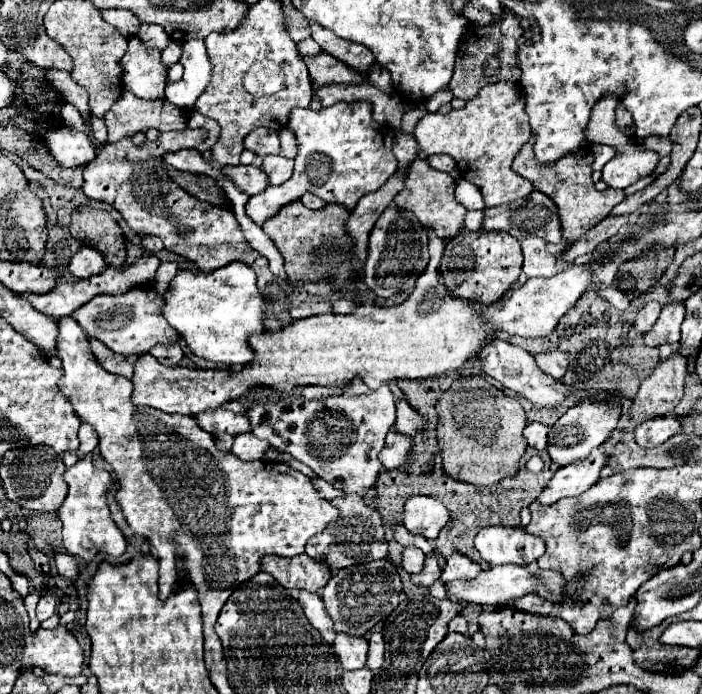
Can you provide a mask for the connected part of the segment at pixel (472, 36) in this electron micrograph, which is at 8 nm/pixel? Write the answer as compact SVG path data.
M502 7L500 17L490 23L490 25L476 25L470 23L456 53L456 65L454 65L454 75L450 81L450 91L454 97L470 101L484 85L498 83L498 81L518 81L520 79L520 69L516 61L516 51L518 51L518 37L524 33L518 17Z

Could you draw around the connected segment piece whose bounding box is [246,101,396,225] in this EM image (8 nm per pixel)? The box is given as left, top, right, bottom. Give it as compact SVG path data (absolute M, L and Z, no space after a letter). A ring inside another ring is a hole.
M340 101L318 111L308 107L292 109L286 127L298 141L294 175L284 185L278 185L276 191L262 191L248 199L246 215L256 225L262 225L270 215L276 215L282 205L290 203L290 199L300 199L306 191L326 203L346 205L352 211L362 195L376 191L396 171L396 157L390 149L394 133L372 121L372 111L366 101Z

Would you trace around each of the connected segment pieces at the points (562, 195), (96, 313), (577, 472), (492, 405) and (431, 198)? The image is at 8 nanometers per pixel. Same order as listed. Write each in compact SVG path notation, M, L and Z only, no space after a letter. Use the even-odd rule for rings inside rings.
M534 137L520 149L520 155L514 159L512 167L518 175L530 179L538 191L546 193L556 203L558 215L560 215L560 221L564 227L564 245L570 245L570 243L574 243L574 239L578 239L578 235L584 235L584 231L588 231L590 227L600 223L610 213L610 209L624 199L624 193L620 189L596 191L592 177L590 177L592 175L590 147L586 147L586 151L568 155L566 159L560 159L558 163L540 165L540 163L536 163L536 159L532 155L532 143L534 143Z
M146 283L132 287L124 295L96 295L90 303L80 307L72 317L80 323L80 327L88 335L100 339L114 353L128 357L128 355L148 353L158 343L162 345L182 343L182 335L174 327L170 327L170 323L162 315L164 305L166 305L164 295L158 295L156 289L150 283Z
M594 449L582 463L572 463L570 467L562 467L550 479L538 501L542 505L550 505L562 497L576 497L592 487L598 479L602 469L608 465L608 455Z
M468 375L458 377L452 387L442 393L436 411L440 415L436 437L442 451L444 471L450 477L474 485L492 485L518 473L520 457L528 445L522 435L526 415L520 401L508 397L484 377Z
M416 159L410 165L406 187L394 197L394 203L398 207L412 211L428 231L432 231L440 239L446 239L458 235L458 231L464 227L464 215L466 215L466 209L454 199L454 189L456 189L456 181L450 173L430 169L430 165L424 159Z

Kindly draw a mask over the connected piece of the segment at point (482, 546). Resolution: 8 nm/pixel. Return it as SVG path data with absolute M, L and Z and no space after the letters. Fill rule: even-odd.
M484 527L476 535L476 549L482 555L484 561L490 565L506 565L506 563L516 563L516 565L528 565L534 563L546 549L546 543L538 535L530 535L524 527Z

